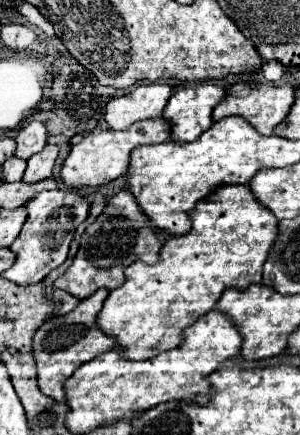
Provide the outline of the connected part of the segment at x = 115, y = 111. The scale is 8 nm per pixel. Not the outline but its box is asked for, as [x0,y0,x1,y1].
[105,83,171,129]

